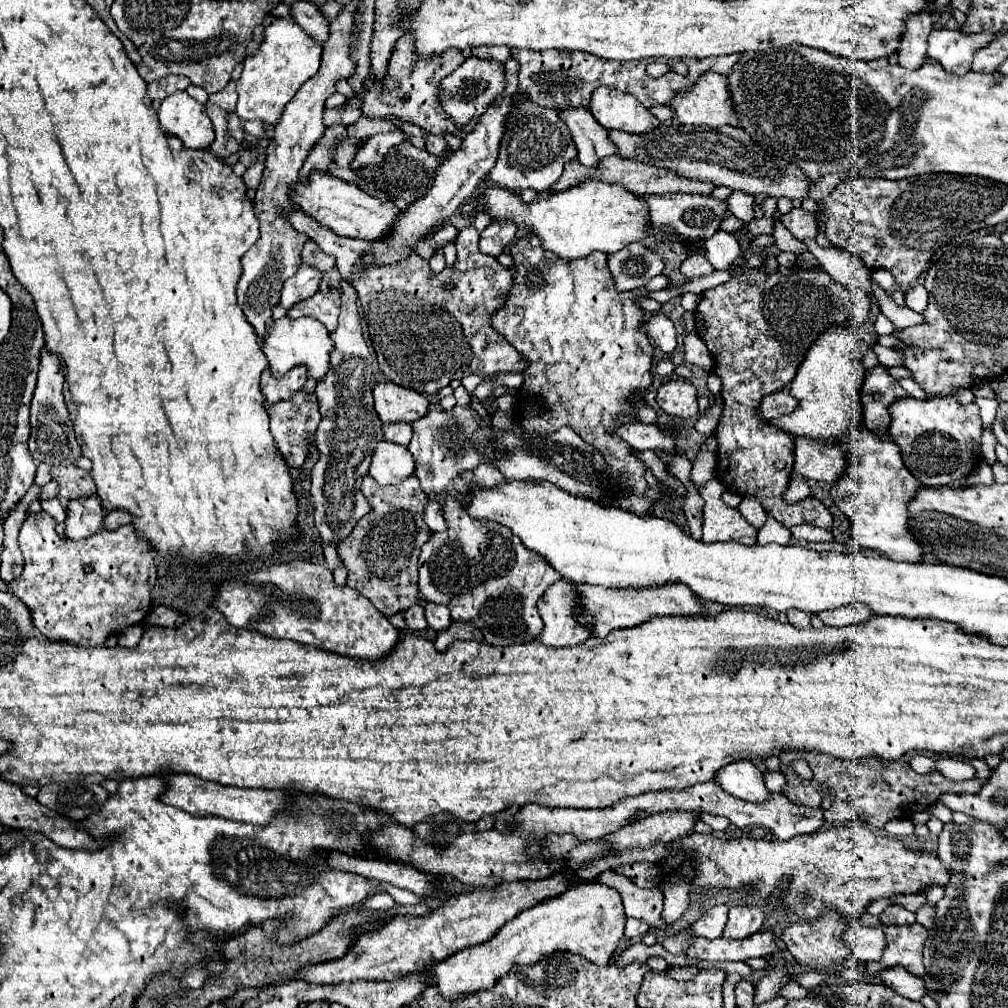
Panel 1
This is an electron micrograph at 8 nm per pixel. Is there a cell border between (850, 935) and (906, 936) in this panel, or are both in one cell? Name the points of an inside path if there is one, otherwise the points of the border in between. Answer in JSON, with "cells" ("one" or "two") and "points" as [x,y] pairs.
{"cells":"two","points":[[865,966],[868,963],[880,961],[880,959],[882,959],[883,957],[886,946],[883,926]]}

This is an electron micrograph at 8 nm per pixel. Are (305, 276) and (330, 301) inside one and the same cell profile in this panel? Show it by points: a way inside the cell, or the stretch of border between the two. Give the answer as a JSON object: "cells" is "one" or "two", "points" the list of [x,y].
{"cells":"two","points":[[289,310],[294,305],[297,305],[298,303],[301,303],[302,301],[306,301],[306,299],[313,297],[319,290]]}

